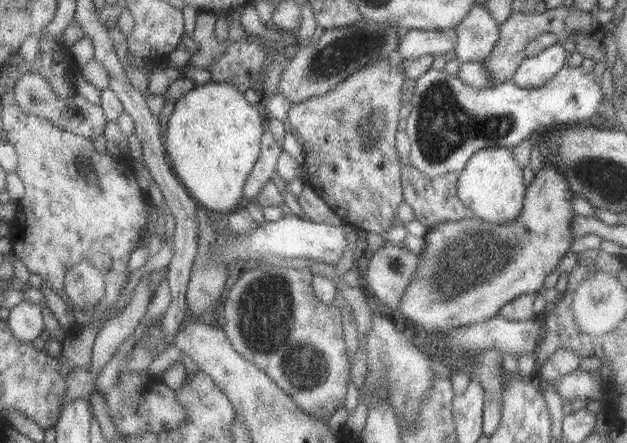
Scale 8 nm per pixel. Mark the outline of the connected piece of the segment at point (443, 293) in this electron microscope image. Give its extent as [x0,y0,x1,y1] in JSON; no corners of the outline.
[398,159,574,337]

